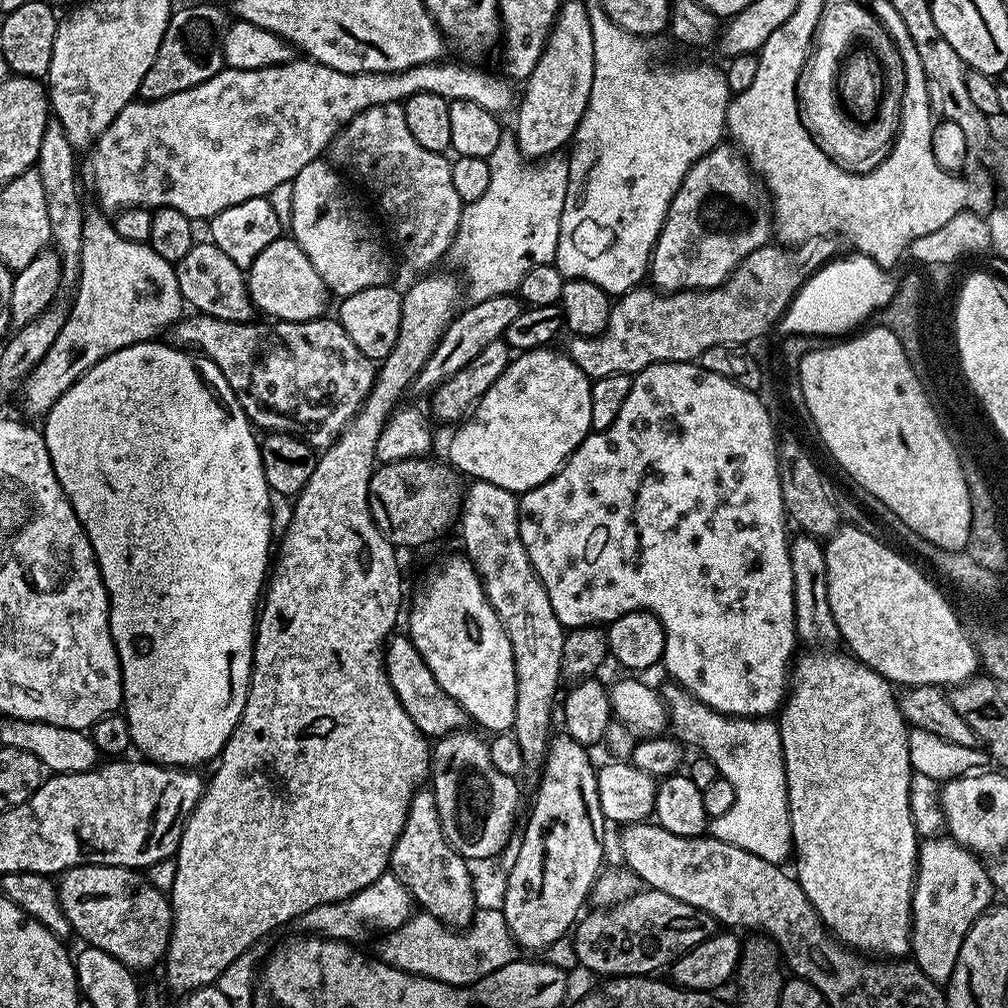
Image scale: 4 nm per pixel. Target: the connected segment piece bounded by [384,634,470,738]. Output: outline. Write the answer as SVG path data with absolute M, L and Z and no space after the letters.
M396 634L387 641L384 668L388 671L394 694L398 694L398 702L402 702L402 710L410 714L410 722L418 726L422 735L429 738L448 736L452 732L461 731L467 725L464 723L469 723L468 713L459 702L450 698L450 694L446 694L446 690L442 690L442 686L438 686L438 678L430 674L430 666L426 666L422 654L418 654L414 642L407 635Z

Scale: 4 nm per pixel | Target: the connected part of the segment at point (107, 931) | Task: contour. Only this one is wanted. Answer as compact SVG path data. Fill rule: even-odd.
M80 864L70 868L58 880L60 905L66 914L73 933L84 939L85 945L106 950L127 968L152 968L161 963L168 950L168 939L172 933L172 905L169 897L160 892L139 871L131 868L115 868L105 864Z

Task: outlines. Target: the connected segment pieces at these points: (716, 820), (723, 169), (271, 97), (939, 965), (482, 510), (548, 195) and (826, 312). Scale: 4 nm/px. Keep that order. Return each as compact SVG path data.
M671 687L662 692L670 713L671 731L681 741L697 744L699 751L714 762L721 777L748 776L748 788L737 786L734 790L734 806L730 806L726 814L711 817L711 836L756 854L766 862L783 865L783 860L787 856L789 859L794 849L788 809L788 779L777 721L772 718L723 716L701 700L693 700L683 688Z
M722 142L710 150L686 174L682 186L670 202L666 222L652 251L650 280L662 292L686 292L717 288L754 250L764 247L774 236L774 217L766 199L766 189L743 155L731 143Z
M293 58L285 64L275 64L269 68L259 68L258 70L238 70L237 68L225 67L224 71L214 74L214 78L210 78L190 90L182 90L178 94L170 94L166 98L158 98L157 100L137 99L126 105L122 114L118 114L118 118L114 118L114 122L110 122L110 126L106 126L104 133L96 139L96 143L90 149L92 157L88 160L88 168L92 171L92 184L96 187L96 200L101 204L97 205L104 210L109 210L108 208L112 208L111 210L173 208L174 210L182 210L182 214L186 214L194 222L200 222L200 220L208 222L213 216L217 216L219 212L228 207L238 206L240 203L246 202L247 199L267 197L268 193L273 192L279 184L291 184L293 178L298 174L298 170L302 170L302 166L306 166L311 160L321 159L323 152L320 151L323 148L325 151L331 145L336 133L349 120L353 120L359 112L365 112L367 108L375 104L399 104L410 99L414 94L429 92L430 94L438 94L443 100L449 102L454 100L478 102L478 106L497 114L513 111L518 100L518 92L517 89L516 92L512 89L514 84L511 79L505 78L503 75L501 75L502 77L490 76L478 68L463 68L460 64L444 63L423 64L401 72L339 72L325 64L318 64L314 60Z
M936 836L919 845L916 857L916 884L912 888L912 946L910 956L919 966L922 974L934 983L947 985L950 974L954 974L954 962L958 962L958 950L970 930L970 926L993 903L992 879L984 864L970 851L951 838Z
M481 480L469 483L458 524L464 527L463 551L476 567L484 592L510 638L516 671L514 722L510 732L521 747L525 769L539 769L554 732L552 707L555 704L557 707L556 687L562 684L560 667L566 629L558 622L554 606L550 606L550 598L526 554L526 546L522 546L517 493Z
M510 132L501 133L487 162L491 172L490 185L480 198L461 209L456 237L452 239L447 255L449 261L453 260L460 267L459 275L466 285L467 299L474 304L486 298L515 293L526 270L555 261L562 207L569 186L569 162L565 153L556 153L536 163L529 162L518 150L515 135Z
M859 254L852 256L852 258L844 258L842 260L838 258L829 261L800 288L795 299L792 300L788 308L785 309L784 315L781 317L780 330L783 330L783 335L804 334L808 336L828 336L831 338L839 337L836 336L838 334L844 336L851 333L854 330L852 328L866 319L875 309L876 312L881 311L893 300L899 288L897 279L892 276L894 274L885 268L877 266L868 256Z

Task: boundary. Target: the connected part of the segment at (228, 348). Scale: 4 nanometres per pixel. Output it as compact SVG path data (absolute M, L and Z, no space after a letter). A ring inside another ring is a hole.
M188 314L176 321L166 333L167 343L193 353L204 355L230 382L230 390L238 398L242 410L253 425L264 424L263 431L286 432L297 436L314 450L330 447L355 418L362 402L370 394L376 381L377 365L354 342L341 326L339 319L321 318L301 324L230 322L203 314Z

